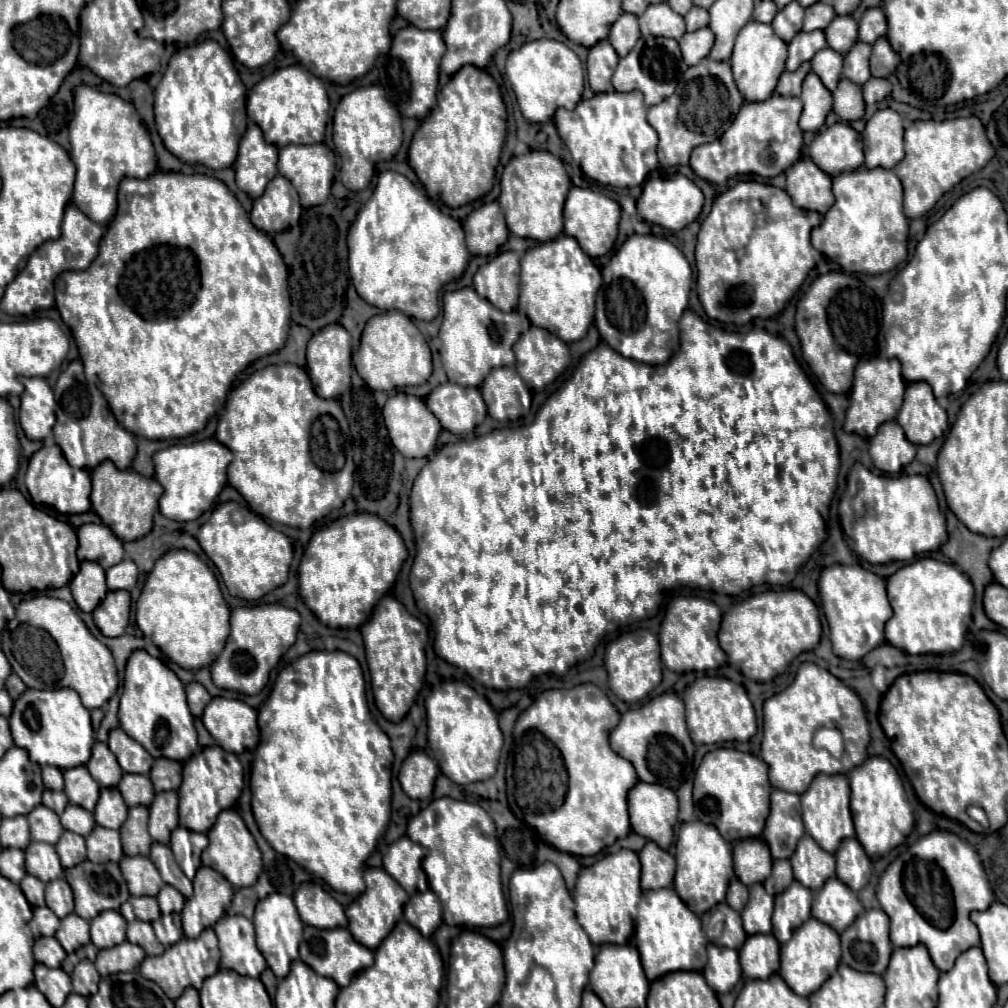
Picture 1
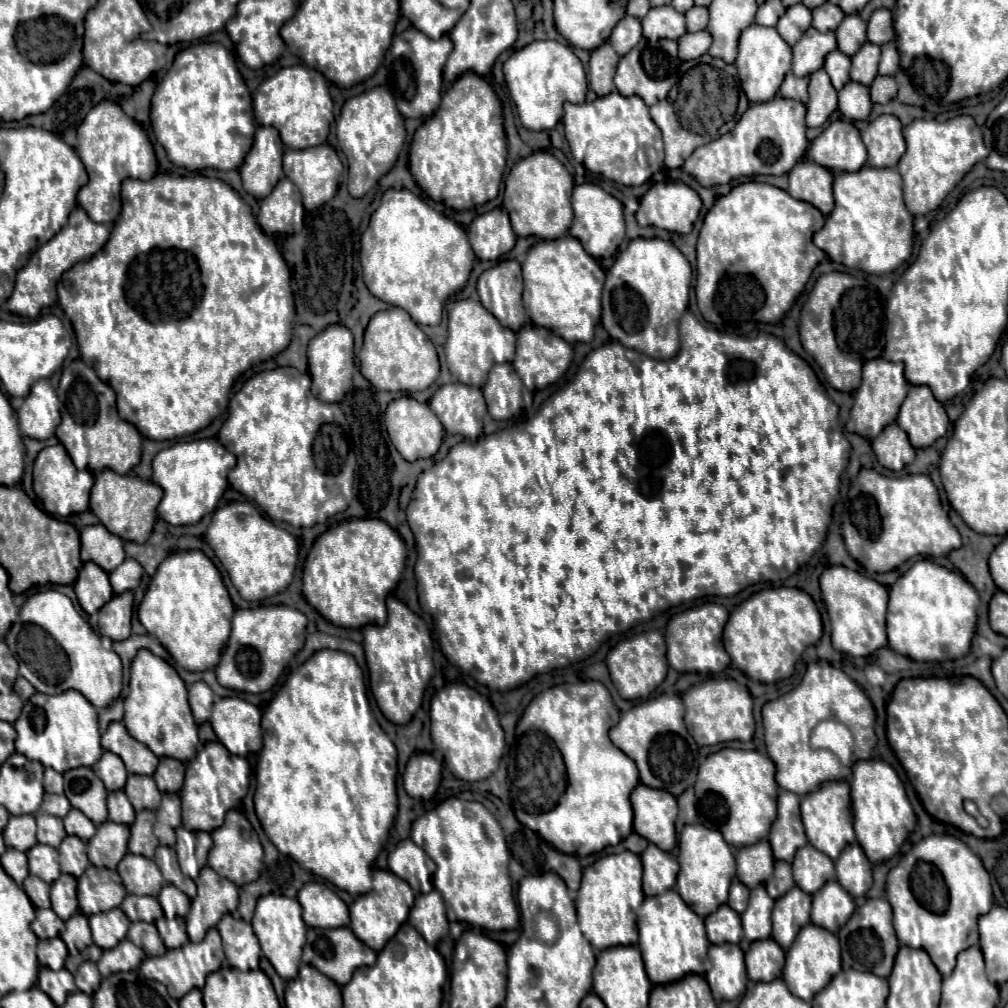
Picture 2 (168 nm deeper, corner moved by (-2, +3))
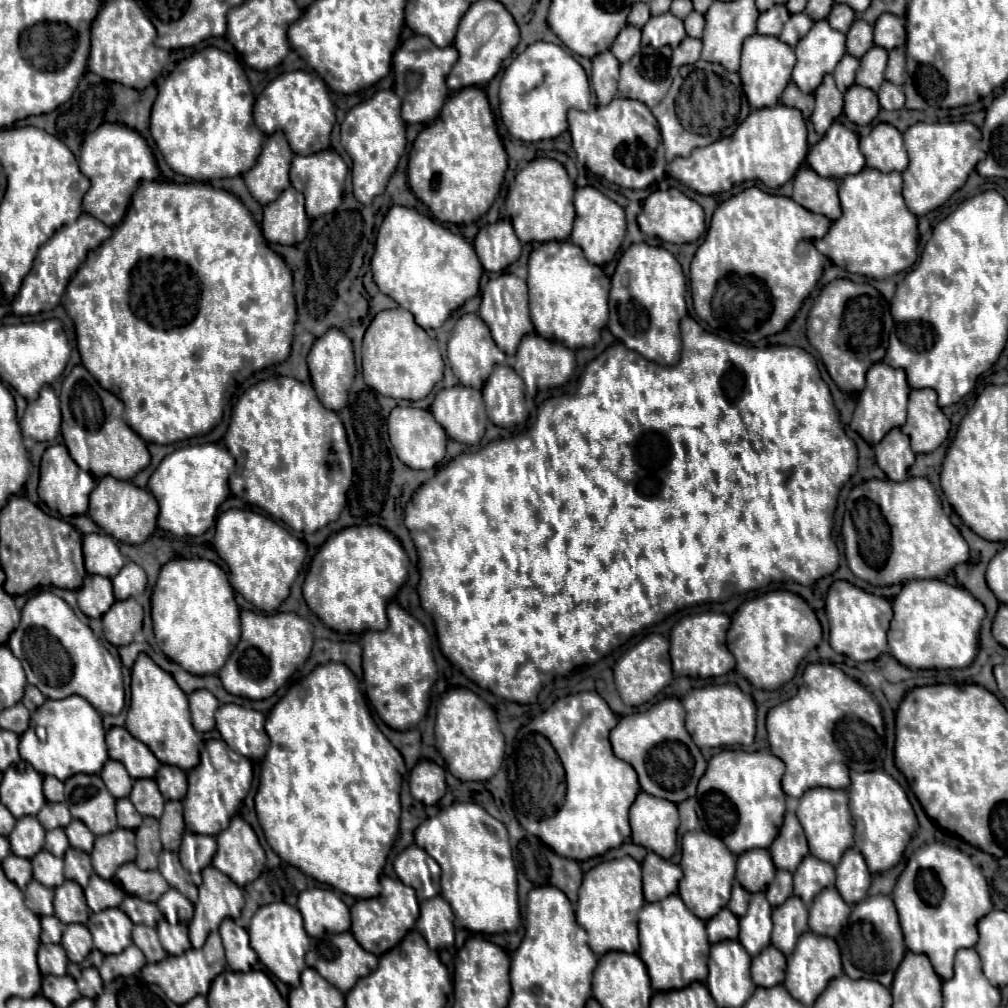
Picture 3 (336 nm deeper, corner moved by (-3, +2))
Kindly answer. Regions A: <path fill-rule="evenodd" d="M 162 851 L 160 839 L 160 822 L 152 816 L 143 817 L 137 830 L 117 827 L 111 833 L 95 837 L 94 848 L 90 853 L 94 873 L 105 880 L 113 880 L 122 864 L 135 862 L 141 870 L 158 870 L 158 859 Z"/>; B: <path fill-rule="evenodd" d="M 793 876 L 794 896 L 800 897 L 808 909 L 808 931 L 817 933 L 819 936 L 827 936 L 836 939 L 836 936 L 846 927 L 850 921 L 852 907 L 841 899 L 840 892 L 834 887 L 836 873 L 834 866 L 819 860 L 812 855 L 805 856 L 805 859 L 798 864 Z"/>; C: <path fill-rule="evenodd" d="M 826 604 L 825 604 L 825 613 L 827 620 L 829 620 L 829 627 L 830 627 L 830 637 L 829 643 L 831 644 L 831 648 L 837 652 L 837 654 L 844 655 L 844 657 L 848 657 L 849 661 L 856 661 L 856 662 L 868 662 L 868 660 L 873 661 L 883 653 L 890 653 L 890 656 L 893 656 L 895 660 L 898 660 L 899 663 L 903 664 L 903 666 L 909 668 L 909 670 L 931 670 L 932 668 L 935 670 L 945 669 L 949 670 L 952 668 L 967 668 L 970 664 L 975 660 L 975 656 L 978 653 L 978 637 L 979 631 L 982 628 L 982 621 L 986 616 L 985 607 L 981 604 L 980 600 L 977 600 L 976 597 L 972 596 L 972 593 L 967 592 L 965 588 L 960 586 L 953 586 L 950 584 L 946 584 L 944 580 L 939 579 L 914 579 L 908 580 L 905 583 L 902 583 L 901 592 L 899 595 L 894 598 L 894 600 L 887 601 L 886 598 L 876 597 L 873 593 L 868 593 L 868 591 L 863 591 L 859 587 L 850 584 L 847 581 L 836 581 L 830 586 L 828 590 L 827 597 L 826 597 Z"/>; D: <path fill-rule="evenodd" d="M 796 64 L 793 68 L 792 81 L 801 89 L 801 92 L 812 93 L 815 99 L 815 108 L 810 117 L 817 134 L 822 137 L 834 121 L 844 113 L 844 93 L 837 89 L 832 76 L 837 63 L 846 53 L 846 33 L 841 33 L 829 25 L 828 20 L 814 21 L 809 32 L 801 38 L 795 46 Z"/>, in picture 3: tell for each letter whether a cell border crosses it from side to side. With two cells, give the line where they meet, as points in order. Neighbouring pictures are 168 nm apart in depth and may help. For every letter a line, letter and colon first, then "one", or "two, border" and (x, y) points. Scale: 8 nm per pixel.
A: two, border (135, 831), (136, 853), (134, 861)
B: two, border (833, 887), (826, 887), (809, 904), (809, 907)
C: two, border (891, 602), (893, 614), (886, 634), (888, 652)
D: two, border (831, 74), (828, 73), (812, 93)

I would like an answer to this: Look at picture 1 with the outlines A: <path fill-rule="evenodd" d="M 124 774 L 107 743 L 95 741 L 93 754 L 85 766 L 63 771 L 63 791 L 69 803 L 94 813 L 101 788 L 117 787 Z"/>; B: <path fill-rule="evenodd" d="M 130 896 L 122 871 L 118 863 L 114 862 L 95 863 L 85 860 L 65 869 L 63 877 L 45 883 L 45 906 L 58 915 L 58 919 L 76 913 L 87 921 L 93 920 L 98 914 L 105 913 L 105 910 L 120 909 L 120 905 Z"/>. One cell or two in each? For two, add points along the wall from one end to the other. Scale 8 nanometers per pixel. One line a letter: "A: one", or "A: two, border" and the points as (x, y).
A: two, border (85, 765), (90, 776), (101, 787)
B: two, border (64, 876), (72, 891), (74, 912)

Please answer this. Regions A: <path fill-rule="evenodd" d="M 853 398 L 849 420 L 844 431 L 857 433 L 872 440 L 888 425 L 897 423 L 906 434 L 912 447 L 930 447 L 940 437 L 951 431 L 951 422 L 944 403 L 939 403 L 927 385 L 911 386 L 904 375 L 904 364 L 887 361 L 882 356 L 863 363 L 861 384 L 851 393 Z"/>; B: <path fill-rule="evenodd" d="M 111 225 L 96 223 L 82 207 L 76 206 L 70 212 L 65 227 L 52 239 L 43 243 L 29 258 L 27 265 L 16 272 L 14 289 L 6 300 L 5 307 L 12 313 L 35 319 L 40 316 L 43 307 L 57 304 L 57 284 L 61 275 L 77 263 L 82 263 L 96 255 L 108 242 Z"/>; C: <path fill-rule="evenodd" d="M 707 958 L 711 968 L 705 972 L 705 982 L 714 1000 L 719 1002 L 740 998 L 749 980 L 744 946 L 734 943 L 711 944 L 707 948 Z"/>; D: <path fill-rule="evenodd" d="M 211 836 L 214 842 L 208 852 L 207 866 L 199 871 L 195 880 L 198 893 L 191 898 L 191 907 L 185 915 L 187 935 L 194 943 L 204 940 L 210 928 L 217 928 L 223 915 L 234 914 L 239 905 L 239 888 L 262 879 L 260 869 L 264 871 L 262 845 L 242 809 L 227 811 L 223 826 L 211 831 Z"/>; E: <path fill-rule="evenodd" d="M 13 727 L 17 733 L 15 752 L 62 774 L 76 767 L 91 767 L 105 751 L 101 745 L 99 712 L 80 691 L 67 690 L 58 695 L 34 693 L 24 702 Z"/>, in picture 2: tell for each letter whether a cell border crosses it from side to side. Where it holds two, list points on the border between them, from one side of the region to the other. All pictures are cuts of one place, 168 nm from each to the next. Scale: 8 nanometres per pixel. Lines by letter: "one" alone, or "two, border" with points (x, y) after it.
A: two, border (911, 386), (899, 406), (895, 422)
B: one
C: one
D: two, border (207, 866), (223, 876), (239, 887)
E: one

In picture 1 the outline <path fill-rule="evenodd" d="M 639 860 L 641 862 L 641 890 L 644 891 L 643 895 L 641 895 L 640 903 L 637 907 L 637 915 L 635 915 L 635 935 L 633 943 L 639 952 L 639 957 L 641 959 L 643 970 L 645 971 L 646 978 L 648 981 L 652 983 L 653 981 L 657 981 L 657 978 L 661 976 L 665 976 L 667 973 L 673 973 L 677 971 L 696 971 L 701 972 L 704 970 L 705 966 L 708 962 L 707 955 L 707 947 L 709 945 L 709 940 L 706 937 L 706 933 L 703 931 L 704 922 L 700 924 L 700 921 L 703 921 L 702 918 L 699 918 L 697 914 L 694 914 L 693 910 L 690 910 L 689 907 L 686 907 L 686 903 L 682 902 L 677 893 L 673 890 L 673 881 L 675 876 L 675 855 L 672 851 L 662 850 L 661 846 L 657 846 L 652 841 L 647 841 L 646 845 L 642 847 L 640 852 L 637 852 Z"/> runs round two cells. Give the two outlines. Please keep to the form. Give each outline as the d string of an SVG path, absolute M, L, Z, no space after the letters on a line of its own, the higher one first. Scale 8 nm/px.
M647 841L640 852L641 890L653 891L673 887L675 876L675 855L672 851L662 850L652 841Z
M665 887L644 892L635 915L635 935L633 943L639 952L646 978L652 983L667 973L677 971L704 970L708 962L709 940L703 931L704 922L693 910L686 907L673 887Z

